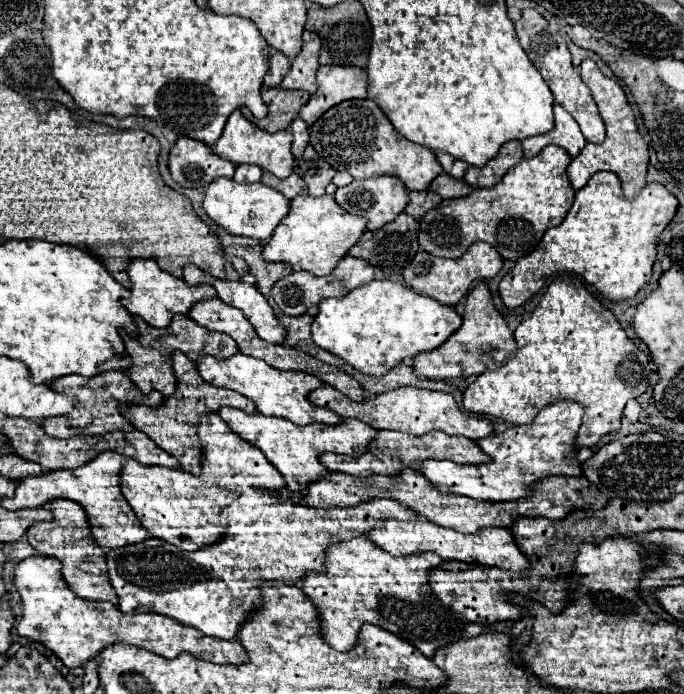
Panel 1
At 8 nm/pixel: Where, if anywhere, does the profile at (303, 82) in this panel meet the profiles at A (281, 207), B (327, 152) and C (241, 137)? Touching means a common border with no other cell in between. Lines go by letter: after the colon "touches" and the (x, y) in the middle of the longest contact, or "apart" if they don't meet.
A: apart
B: apart
C: apart

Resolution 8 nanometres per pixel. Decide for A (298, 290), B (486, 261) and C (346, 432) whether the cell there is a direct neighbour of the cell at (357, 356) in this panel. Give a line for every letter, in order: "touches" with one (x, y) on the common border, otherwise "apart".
A: touches (344, 295)
B: touches (427, 296)
C: apart

